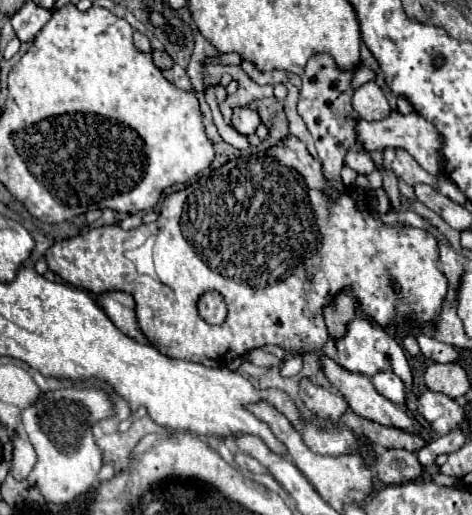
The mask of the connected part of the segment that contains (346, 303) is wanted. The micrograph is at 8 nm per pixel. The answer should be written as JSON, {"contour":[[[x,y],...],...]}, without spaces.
{"contour":[[[344,291],[338,293],[330,305],[324,309],[324,317],[326,317],[326,325],[328,325],[328,335],[338,341],[346,335],[346,325],[356,317],[356,309],[354,309],[354,299],[350,295],[346,295]]]}

